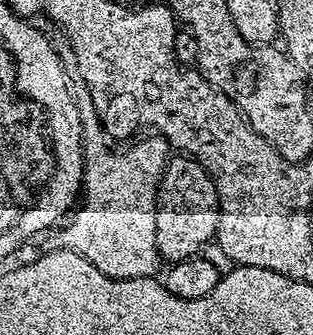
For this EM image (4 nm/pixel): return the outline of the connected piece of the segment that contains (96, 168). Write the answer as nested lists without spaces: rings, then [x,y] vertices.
[[[80,89],[80,92],[78,93],[75,92],[74,102],[76,105],[76,114],[78,116],[78,130],[80,132],[80,149],[84,153],[84,178],[82,180],[82,202],[79,204],[79,207],[81,206],[80,212],[78,212],[76,216],[74,216],[75,214],[71,216],[71,219],[73,218],[72,224],[69,225],[68,232],[66,232],[64,235],[65,241],[68,242],[65,244],[67,244],[67,246],[71,248],[71,250],[77,251],[82,257],[86,257],[86,261],[90,261],[90,265],[94,265],[94,269],[98,269],[106,277],[110,277],[111,279],[146,279],[146,278],[149,278],[149,276],[151,276],[153,272],[152,272],[151,265],[148,263],[152,263],[154,261],[157,262],[157,259],[158,259],[158,256],[156,254],[156,196],[158,194],[158,188],[160,187],[160,177],[161,175],[164,174],[165,162],[169,158],[169,155],[170,155],[170,148],[168,144],[164,142],[163,138],[161,138],[161,136],[155,133],[149,134],[150,136],[149,139],[137,138],[135,141],[117,141],[113,139],[112,136],[108,134],[104,124],[101,123],[100,118],[96,116],[96,110],[94,109],[94,105],[92,104],[92,98],[90,97],[90,93],[88,92],[87,89]]]

